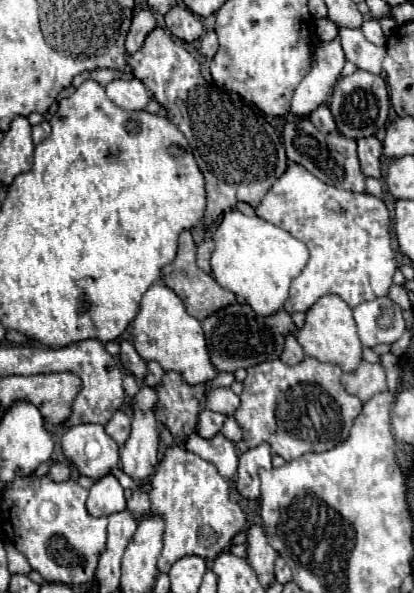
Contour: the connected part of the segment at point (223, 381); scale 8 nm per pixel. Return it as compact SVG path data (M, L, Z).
M219 373L219 375L207 385L207 393L209 393L211 389L215 389L215 387L229 387L233 381L235 381L235 377L233 377L231 373Z

